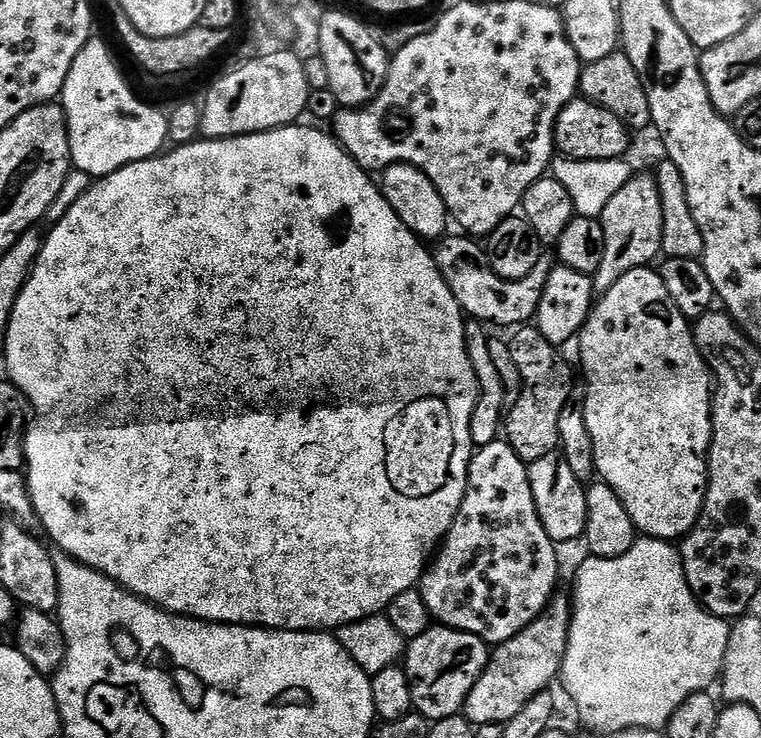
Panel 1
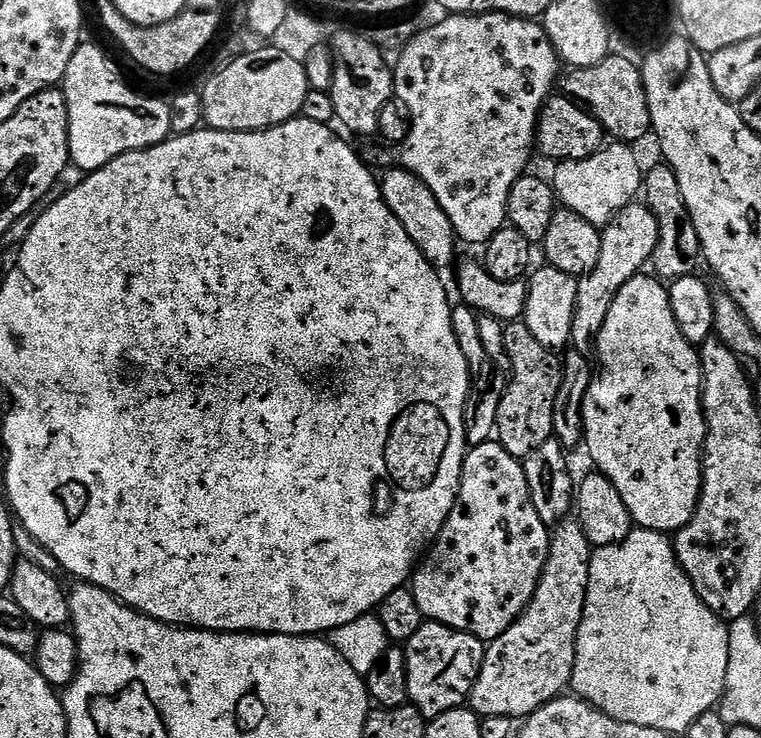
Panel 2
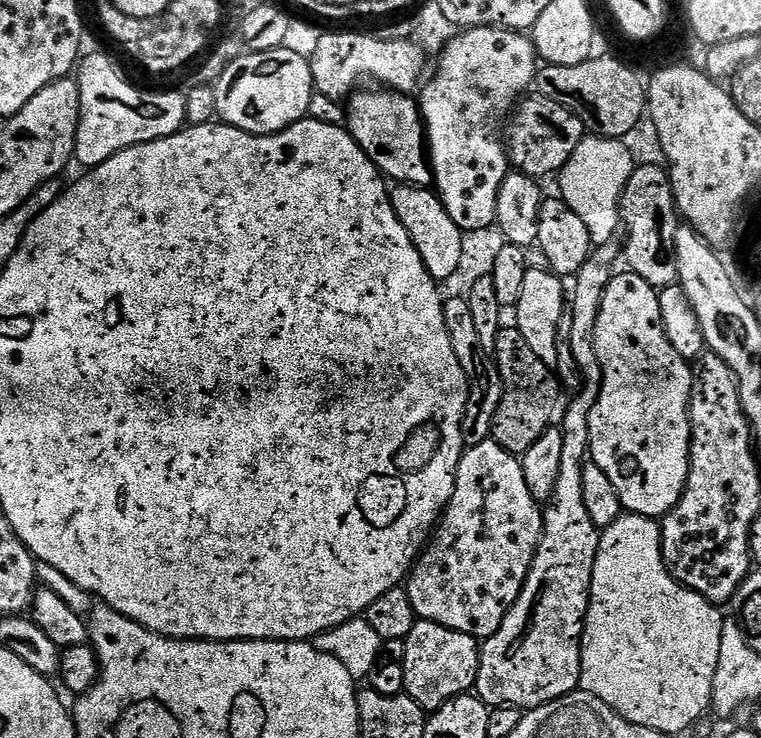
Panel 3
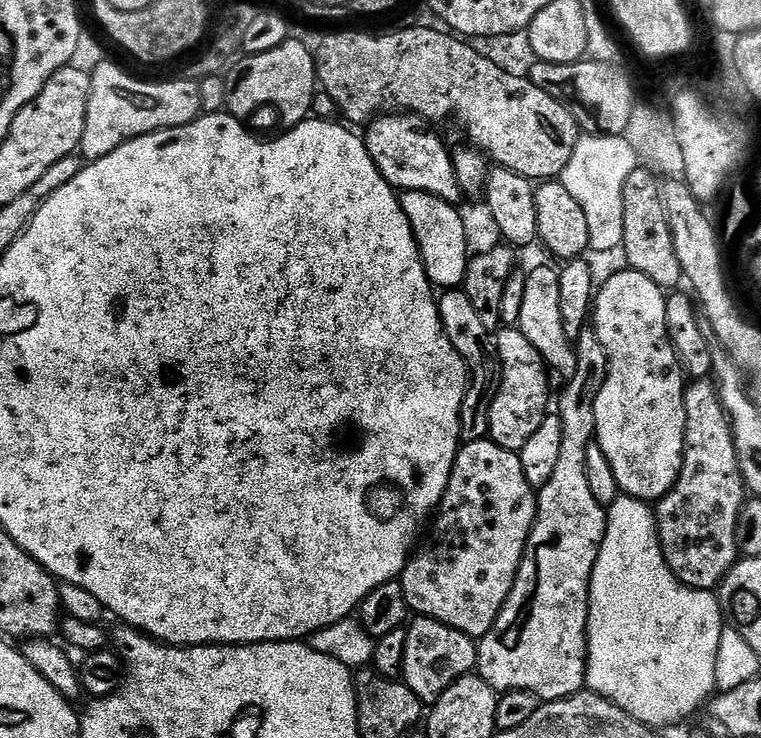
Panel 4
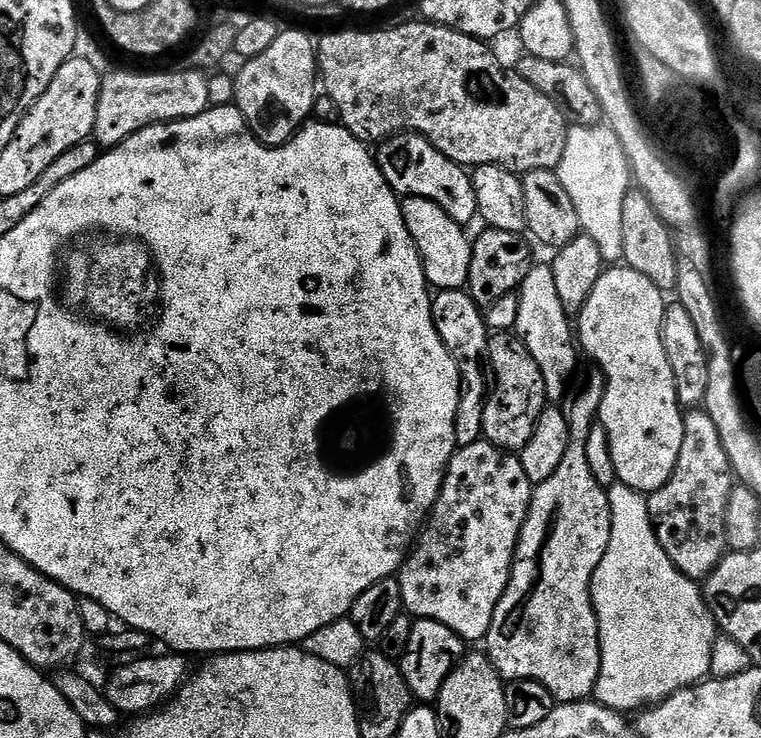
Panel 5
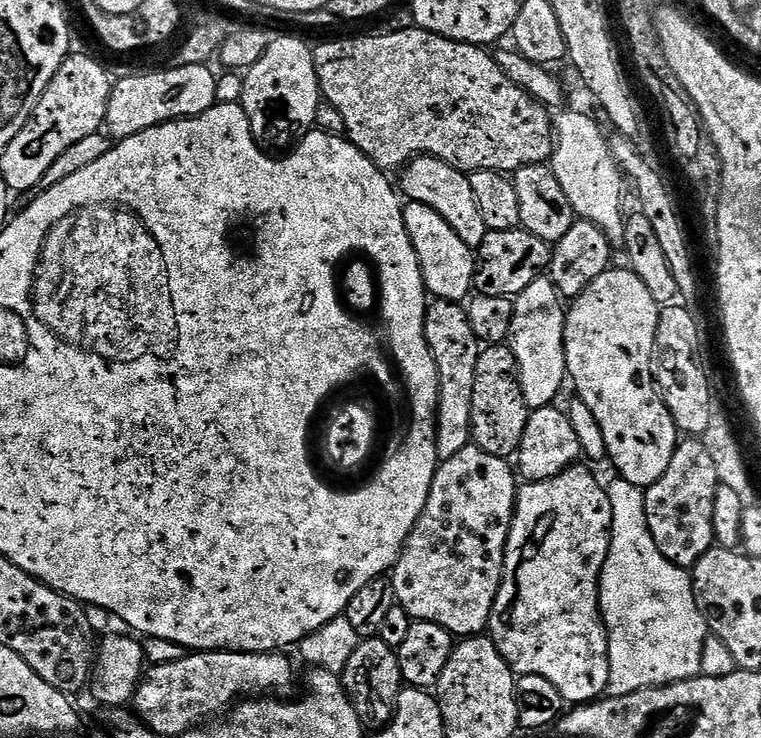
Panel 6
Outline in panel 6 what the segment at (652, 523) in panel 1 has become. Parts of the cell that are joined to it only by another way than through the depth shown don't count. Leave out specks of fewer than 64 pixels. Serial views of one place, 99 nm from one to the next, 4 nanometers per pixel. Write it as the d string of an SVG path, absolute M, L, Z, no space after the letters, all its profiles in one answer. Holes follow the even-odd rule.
M612 266L571 301L564 318L564 349L571 383L580 384L585 376L592 380L594 391L604 388L608 396L588 394L583 399L602 426L607 459L612 460L619 479L645 490L666 474L678 443L678 429L665 397L658 392L656 396L652 389L660 309L638 274L624 266Z

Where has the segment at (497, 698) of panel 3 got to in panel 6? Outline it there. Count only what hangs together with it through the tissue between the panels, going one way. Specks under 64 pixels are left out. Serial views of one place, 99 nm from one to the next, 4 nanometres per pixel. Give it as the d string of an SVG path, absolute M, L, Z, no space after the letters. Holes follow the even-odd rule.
M577 462L572 467L559 472L549 480L533 480L519 485L516 493L516 509L508 535L508 545L504 555L504 577L500 583L498 594L494 598L492 613L488 619L487 635L492 637L498 646L502 658L512 667L517 677L538 674L538 678L547 678L554 682L558 694L562 694L565 705L591 704L599 700L607 693L610 682L610 654L608 653L608 631L604 629L604 619L600 616L600 575L602 566L606 562L606 554L610 550L610 538L612 537L612 511L610 510L610 498L607 487L596 481L596 476L588 468L583 468L583 463Z

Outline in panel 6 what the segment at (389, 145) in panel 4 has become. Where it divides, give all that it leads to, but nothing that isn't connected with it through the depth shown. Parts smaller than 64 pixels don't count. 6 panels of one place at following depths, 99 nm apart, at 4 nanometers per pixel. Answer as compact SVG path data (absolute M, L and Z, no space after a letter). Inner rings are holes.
M421 154L415 160L409 160L399 176L399 191L405 197L408 195L409 201L422 202L422 206L430 206L430 210L438 210L438 214L442 214L442 218L446 218L446 222L450 222L454 234L458 234L458 238L462 238L462 242L466 242L466 246L470 246L473 250L479 250L488 233L488 227L482 214L478 211L474 189L470 187L465 173L450 166L445 160L439 160L436 156Z

